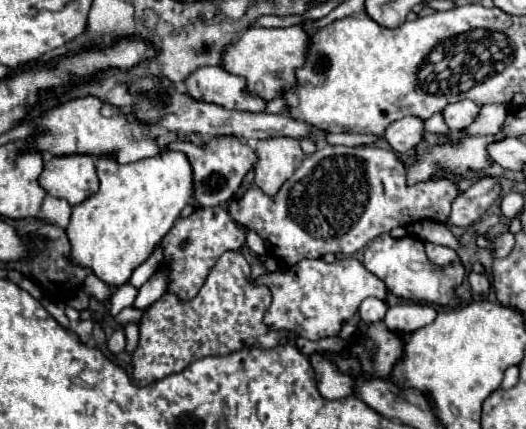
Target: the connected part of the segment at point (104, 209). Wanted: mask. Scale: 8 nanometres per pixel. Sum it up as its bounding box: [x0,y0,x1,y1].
[67,133,203,285]

